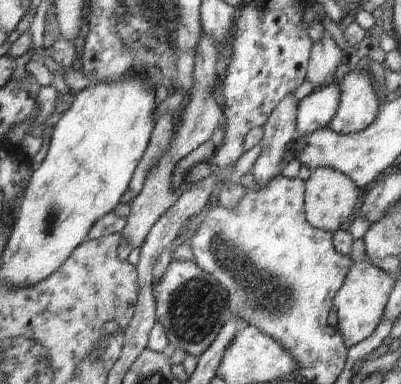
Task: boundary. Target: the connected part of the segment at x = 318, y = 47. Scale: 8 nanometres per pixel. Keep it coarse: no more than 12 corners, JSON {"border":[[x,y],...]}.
{"border":[[327,31],[313,42],[306,81],[322,86],[347,56]]}

